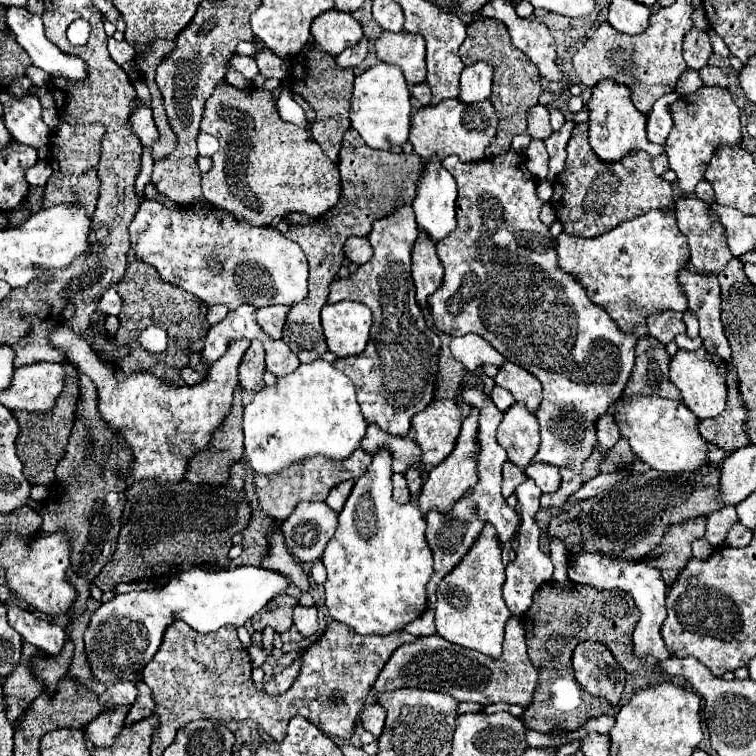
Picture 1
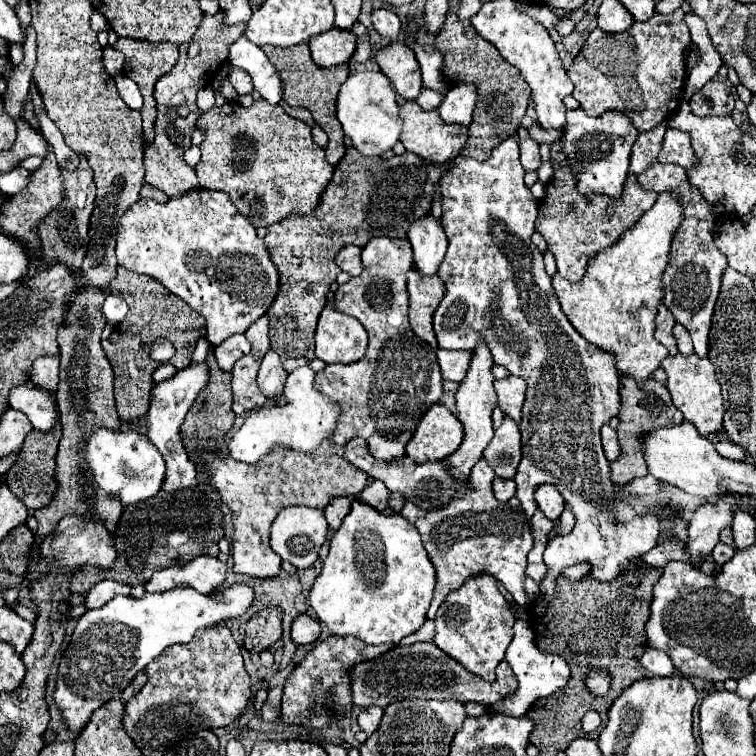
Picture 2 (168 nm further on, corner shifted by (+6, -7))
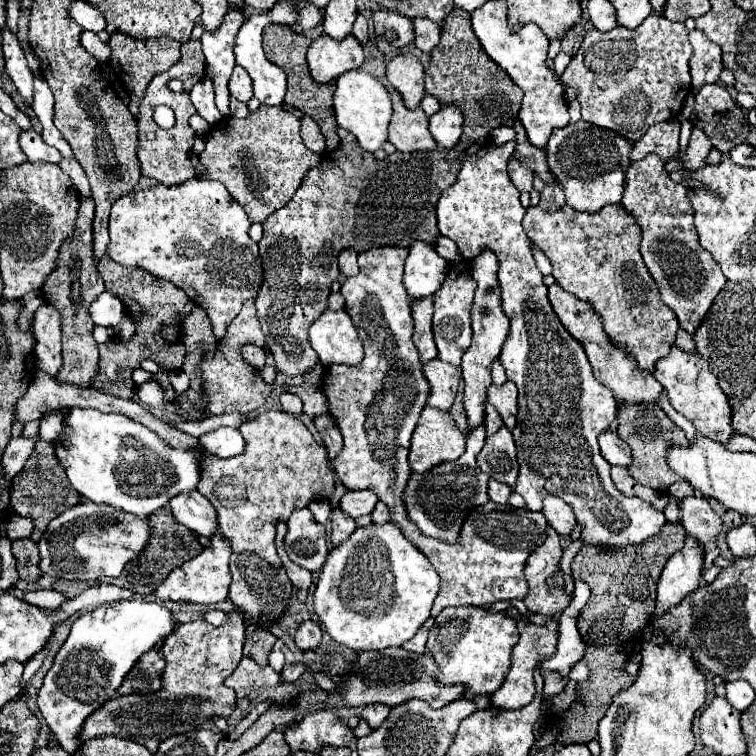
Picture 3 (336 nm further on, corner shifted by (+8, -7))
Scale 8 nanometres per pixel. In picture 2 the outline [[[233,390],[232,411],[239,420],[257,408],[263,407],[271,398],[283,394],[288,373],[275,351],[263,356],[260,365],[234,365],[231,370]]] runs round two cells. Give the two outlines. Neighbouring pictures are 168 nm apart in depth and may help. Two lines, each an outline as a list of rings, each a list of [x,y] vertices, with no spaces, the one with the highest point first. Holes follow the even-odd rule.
[[[270,350],[263,356],[257,374],[258,389],[267,400],[277,398],[283,394],[284,384],[288,373],[283,368],[283,362],[275,351]]]
[[[234,365],[231,370],[232,411],[239,420],[243,420],[248,413],[263,407],[269,401],[258,389],[256,378],[259,366]]]

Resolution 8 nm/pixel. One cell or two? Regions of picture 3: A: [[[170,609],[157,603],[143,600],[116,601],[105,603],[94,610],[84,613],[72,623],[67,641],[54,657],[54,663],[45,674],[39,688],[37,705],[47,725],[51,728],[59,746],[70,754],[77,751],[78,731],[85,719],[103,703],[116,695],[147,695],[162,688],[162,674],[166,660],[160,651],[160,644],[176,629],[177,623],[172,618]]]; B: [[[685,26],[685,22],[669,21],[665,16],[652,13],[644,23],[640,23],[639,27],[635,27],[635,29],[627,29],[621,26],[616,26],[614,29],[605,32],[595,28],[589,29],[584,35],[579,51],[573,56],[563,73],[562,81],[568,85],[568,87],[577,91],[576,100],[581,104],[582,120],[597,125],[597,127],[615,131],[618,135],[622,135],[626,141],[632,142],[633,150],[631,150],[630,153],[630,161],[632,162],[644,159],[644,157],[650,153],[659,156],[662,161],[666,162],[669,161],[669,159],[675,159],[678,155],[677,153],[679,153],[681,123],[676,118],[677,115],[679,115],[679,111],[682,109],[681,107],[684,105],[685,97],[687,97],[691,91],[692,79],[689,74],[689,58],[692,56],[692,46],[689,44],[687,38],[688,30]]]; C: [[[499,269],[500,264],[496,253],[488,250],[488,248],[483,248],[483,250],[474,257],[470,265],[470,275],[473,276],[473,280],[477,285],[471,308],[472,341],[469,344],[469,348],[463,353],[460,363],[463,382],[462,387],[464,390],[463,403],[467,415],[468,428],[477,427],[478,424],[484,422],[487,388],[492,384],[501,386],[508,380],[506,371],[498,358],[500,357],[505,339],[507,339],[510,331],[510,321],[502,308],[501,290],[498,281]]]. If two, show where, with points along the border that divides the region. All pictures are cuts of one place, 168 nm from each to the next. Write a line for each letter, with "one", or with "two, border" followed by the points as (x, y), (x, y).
A: two, border (158, 645), (147, 650), (132, 665), (117, 688), (117, 694)
B: two, border (675, 118), (655, 122), (633, 144)
C: two, border (498, 358), (495, 358), (490, 363), (489, 377), (492, 383)

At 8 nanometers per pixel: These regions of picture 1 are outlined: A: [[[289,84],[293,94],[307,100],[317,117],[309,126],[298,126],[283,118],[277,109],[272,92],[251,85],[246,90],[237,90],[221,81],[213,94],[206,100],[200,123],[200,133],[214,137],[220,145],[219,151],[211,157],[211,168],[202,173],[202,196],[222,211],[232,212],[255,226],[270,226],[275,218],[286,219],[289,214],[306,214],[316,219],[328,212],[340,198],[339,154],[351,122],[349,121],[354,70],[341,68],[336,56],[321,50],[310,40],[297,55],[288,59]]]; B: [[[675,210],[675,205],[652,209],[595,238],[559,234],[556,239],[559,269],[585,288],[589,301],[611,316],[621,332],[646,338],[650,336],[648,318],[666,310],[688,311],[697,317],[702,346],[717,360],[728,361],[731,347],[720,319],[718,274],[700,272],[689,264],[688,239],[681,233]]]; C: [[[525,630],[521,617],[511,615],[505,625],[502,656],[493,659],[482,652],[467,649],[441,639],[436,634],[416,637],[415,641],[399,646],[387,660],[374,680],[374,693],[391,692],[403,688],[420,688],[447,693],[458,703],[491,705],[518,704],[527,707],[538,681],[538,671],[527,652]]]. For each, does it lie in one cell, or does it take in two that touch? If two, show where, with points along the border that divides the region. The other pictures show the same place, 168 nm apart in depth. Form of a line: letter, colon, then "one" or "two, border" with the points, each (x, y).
A: two, border (309, 126), (308, 130), (312, 138), (322, 151), (337, 163)
B: two, border (688, 264), (684, 265), (677, 272), (678, 284), (686, 297), (687, 310)
C: one

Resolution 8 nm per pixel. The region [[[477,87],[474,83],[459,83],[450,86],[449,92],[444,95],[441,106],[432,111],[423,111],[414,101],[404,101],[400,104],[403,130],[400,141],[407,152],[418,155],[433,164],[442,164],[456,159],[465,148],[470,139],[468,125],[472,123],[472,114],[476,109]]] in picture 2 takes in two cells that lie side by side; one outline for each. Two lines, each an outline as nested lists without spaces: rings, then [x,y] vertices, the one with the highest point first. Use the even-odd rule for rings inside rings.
[[[459,83],[450,86],[449,92],[444,95],[439,115],[445,123],[466,125],[472,123],[472,114],[476,109],[477,87],[474,83]]]
[[[404,101],[400,104],[400,112],[403,122],[403,130],[400,141],[405,146],[407,152],[418,155],[433,164],[442,164],[446,161],[456,159],[465,148],[467,140],[470,139],[469,127],[466,125],[445,123],[439,115],[438,109],[423,111],[414,101]]]

